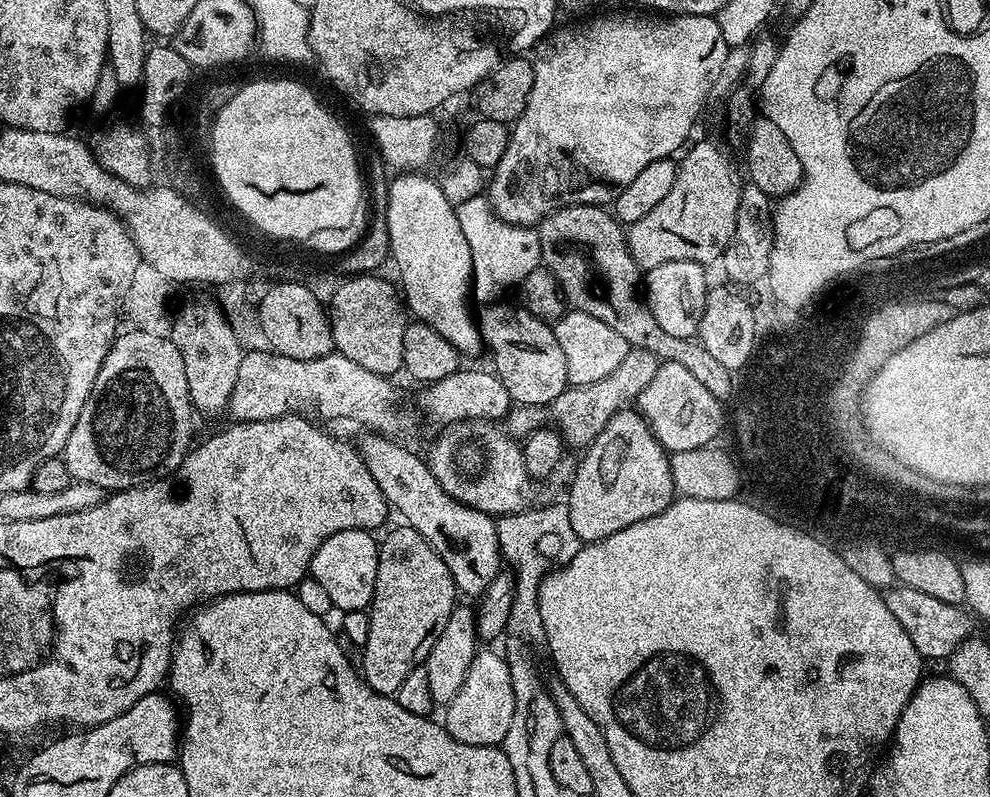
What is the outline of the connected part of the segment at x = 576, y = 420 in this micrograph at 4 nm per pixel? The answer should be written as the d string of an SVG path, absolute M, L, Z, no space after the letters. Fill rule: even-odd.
M629 347L626 358L622 358L622 362L611 374L606 374L606 378L598 378L598 382L571 385L565 388L562 394L558 394L554 402L546 405L513 406L508 409L508 415L502 421L503 427L513 438L526 438L534 430L549 424L560 433L565 445L573 444L578 450L584 450L602 432L612 415L639 401L660 365L661 361L657 360L650 350Z

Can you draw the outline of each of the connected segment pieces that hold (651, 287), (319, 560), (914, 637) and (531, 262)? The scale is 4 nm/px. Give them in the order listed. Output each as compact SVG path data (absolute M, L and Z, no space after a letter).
M662 262L662 266L647 269L642 280L642 292L652 311L654 322L662 326L666 334L690 340L699 333L710 287L710 281L704 277L704 272L705 265L698 262Z
M363 528L342 530L334 538L326 538L314 554L310 576L330 594L333 609L341 613L363 612L372 603L380 561L378 540L372 536L375 535Z
M893 586L887 589L883 593L883 598L886 606L890 606L890 614L894 614L894 618L898 618L898 622L902 622L902 630L906 630L906 634L910 634L910 642L914 642L916 653L925 661L947 661L953 650L963 640L967 640L969 636L973 635L973 617L963 607L938 602L938 598L933 598L930 594L921 594L918 590L910 590L903 586Z
M485 195L475 196L457 204L456 217L462 234L471 252L472 296L480 304L499 301L510 288L522 284L534 269L541 267L541 241L539 233L532 228L518 227L516 224L502 222L493 214Z

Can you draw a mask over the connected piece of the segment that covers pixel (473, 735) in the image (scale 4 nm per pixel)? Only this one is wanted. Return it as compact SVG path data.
M477 651L470 670L459 688L458 694L446 706L448 712L442 717L442 723L454 739L470 746L503 745L506 730L514 719L514 682L510 678L507 659L496 652Z

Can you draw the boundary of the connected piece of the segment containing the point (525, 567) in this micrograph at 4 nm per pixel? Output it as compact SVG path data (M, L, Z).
M567 503L550 504L546 508L533 506L523 512L514 512L511 516L501 516L496 520L496 529L498 530L498 542L502 549L503 559L506 561L507 567L509 564L513 568L511 571L514 573L511 627L513 629L516 627L520 632L539 633L541 631L540 611L538 610L540 583L557 566L568 564L570 558L574 558L574 554L578 554L578 550L582 547L581 540L578 535L574 534L574 529L570 524Z

